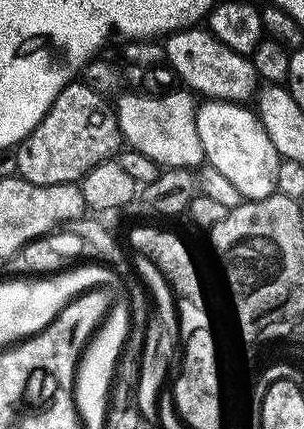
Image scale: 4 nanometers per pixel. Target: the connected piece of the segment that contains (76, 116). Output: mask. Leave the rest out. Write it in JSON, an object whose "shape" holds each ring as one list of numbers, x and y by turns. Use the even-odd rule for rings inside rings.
{"shape":[[74,80,65,86,43,120,16,147,17,174,31,184,68,186,80,183,88,170,112,159,123,139,110,103,108,106,101,98,84,81]]}

